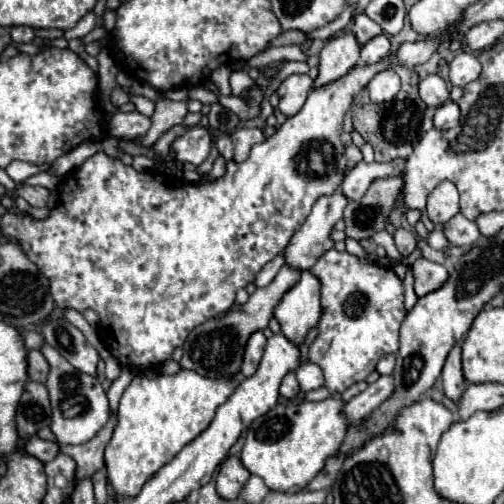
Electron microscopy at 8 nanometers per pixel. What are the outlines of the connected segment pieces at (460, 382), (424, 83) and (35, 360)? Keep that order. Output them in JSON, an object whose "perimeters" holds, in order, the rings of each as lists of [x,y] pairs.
{"perimeters":[[[[457,342],[443,366],[441,372],[441,386],[447,398],[451,398],[453,402],[459,402],[459,396],[463,394],[465,388],[465,378],[463,378],[463,370],[461,370],[461,342]]],[[[431,74],[431,76],[421,80],[419,96],[427,106],[437,108],[437,106],[441,106],[441,104],[445,104],[449,100],[449,90],[447,90],[447,84],[445,84],[445,80],[441,76]]],[[[31,350],[27,360],[29,360],[29,378],[35,382],[45,382],[49,374],[49,362],[45,360],[45,356],[39,350]]]]}

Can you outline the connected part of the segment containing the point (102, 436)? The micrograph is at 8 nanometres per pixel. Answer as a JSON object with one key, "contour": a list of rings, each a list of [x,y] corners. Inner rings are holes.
{"contour":[[[109,416],[109,422],[89,442],[79,444],[79,446],[61,446],[61,452],[71,456],[75,460],[75,464],[77,464],[73,484],[77,484],[83,478],[91,478],[97,470],[103,468],[103,450],[105,450],[107,442],[111,440],[115,422],[117,422],[117,418]]]}

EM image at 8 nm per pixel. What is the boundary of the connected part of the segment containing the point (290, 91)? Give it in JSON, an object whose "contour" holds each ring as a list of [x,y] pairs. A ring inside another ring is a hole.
{"contour":[[[293,74],[289,76],[277,90],[279,94],[279,110],[285,116],[295,116],[301,110],[313,88],[313,80],[309,74]]]}

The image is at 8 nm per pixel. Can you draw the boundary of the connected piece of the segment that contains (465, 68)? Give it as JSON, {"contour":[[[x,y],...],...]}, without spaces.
{"contour":[[[461,52],[449,64],[449,80],[451,80],[453,86],[463,88],[465,84],[477,80],[479,74],[481,74],[481,64],[479,64],[475,54]]]}

